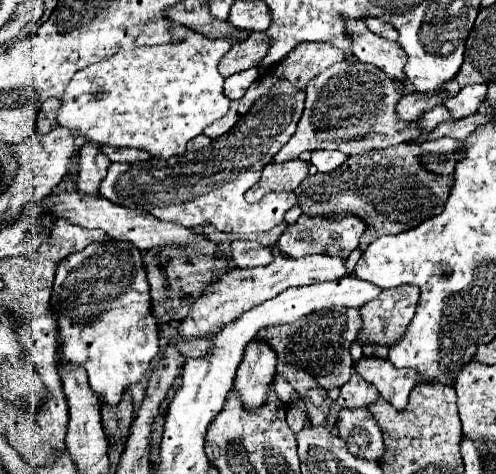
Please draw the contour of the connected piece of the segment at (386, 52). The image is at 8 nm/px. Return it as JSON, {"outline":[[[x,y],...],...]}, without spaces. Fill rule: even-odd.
{"outline":[[[363,19],[347,21],[347,37],[351,37],[351,55],[359,61],[373,63],[383,69],[393,81],[407,85],[403,67],[407,63],[407,53],[393,41],[387,41],[367,29]]]}

